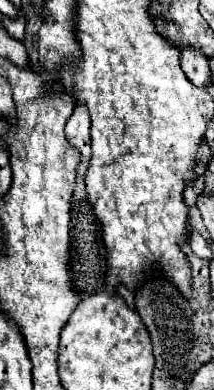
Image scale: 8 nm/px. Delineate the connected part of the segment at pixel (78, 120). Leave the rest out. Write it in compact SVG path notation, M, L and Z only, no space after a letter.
M81 105L75 107L73 115L69 117L65 125L65 135L71 147L79 149L81 161L89 163L91 161L91 137L89 137L89 113Z

